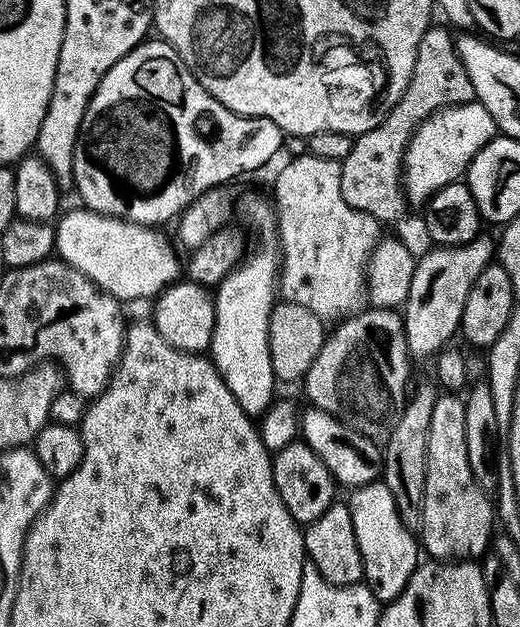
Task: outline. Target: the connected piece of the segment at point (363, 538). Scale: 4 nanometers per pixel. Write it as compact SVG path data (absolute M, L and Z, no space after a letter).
M382 481L356 487L350 495L349 506L353 517L353 533L357 533L357 549L361 549L361 561L363 562L363 583L371 590L373 597L379 599L380 604L392 603L405 589L409 577L413 577L415 568L421 562L420 540L401 521L397 513L397 501L393 501L393 493L389 493L389 489Z

